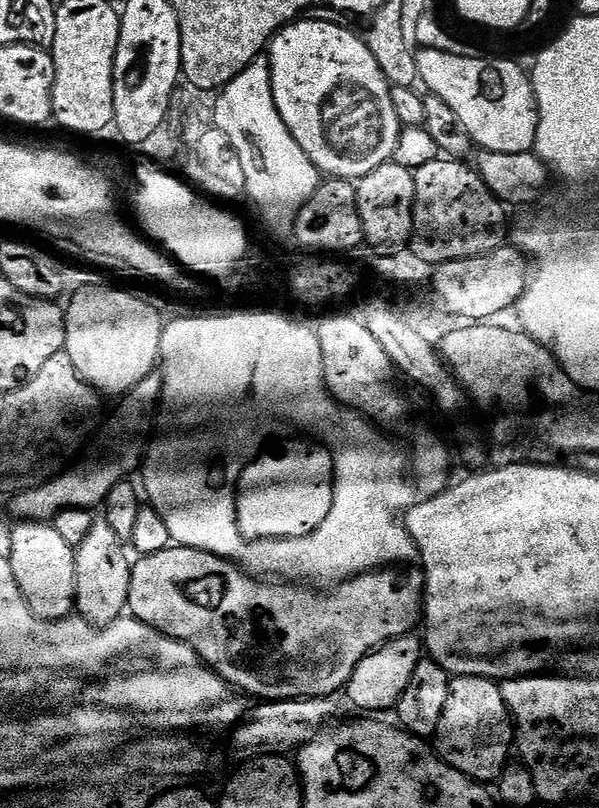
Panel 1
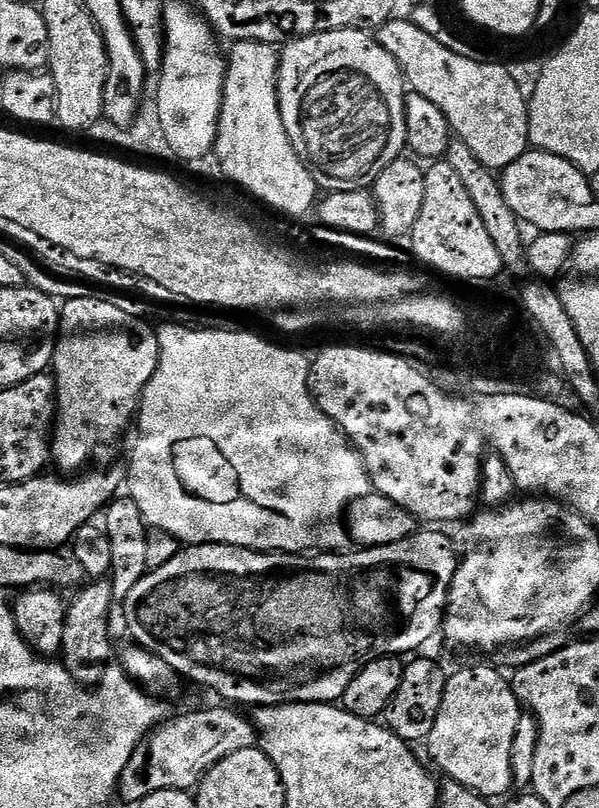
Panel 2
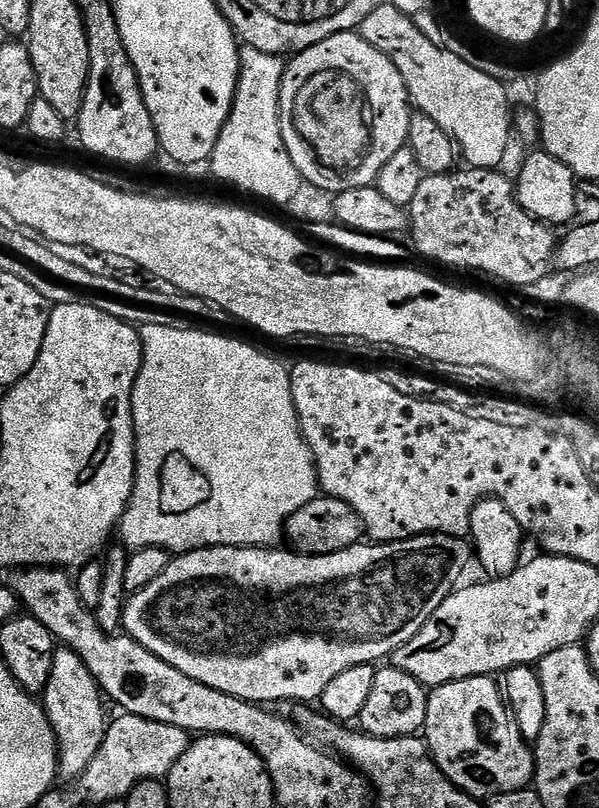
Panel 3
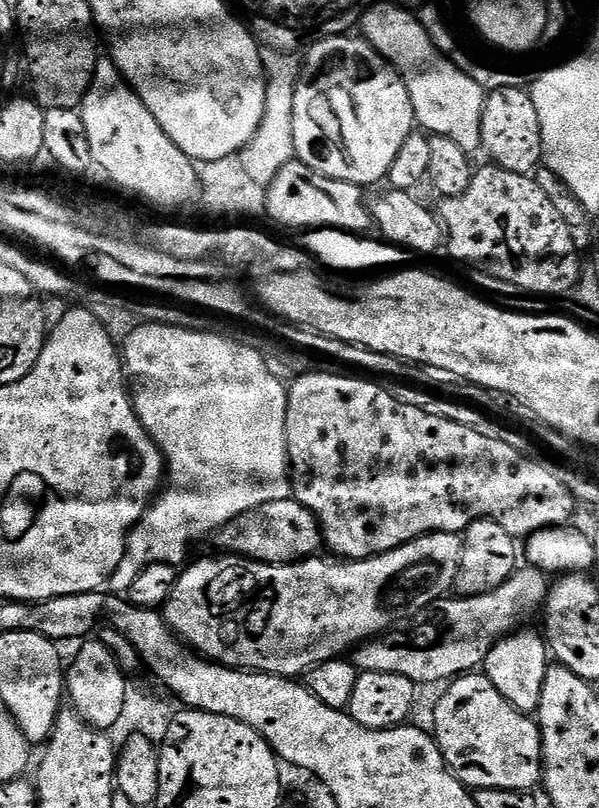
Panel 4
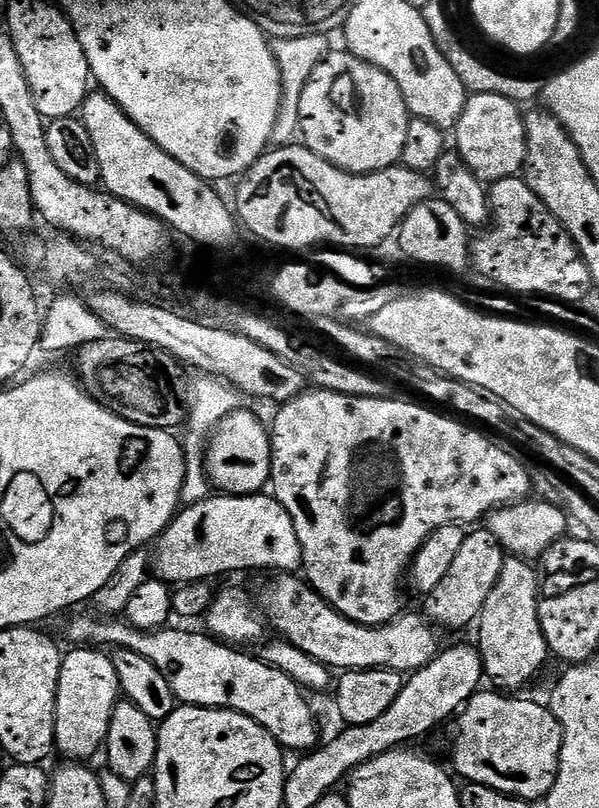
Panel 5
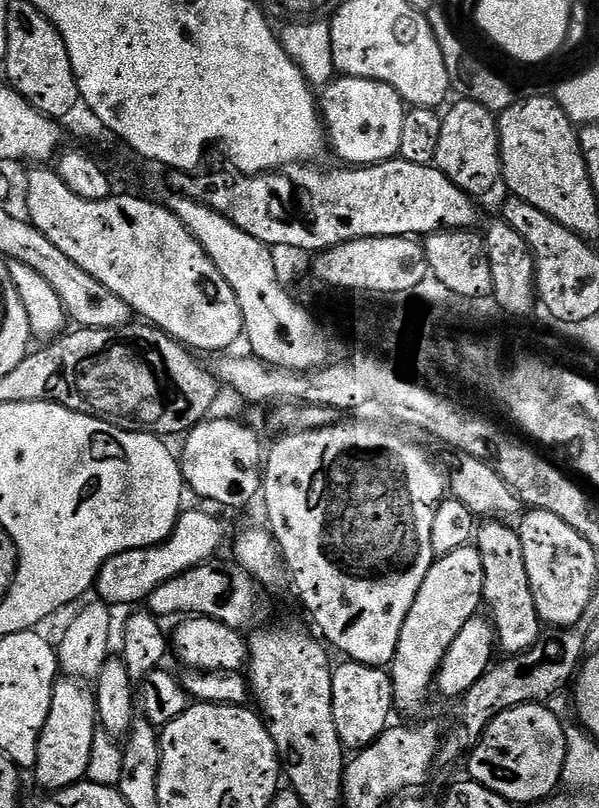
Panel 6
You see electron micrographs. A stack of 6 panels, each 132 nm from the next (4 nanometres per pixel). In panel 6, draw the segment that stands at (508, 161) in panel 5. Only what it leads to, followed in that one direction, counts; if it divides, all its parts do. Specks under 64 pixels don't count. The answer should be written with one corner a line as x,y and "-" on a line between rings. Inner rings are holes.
457,99
456,104
441,117
442,131
435,154
435,167
473,198
488,193
501,181
499,121
480,103

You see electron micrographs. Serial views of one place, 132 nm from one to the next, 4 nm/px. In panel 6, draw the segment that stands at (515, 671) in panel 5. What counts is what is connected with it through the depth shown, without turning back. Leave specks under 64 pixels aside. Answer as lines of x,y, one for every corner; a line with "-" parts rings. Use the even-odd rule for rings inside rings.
485,519
474,533
474,547
482,554
484,571
484,604
490,623
495,629
499,651
508,656
518,656
542,640
542,621
536,613
530,577
526,572
522,539
511,523

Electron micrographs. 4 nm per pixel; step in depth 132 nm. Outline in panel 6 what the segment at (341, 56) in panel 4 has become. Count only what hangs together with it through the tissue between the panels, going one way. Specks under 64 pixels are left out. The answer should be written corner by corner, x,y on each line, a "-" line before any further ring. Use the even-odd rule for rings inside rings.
340,76
323,89
318,100
326,140
348,166
380,164
399,157
406,105
389,84
357,76

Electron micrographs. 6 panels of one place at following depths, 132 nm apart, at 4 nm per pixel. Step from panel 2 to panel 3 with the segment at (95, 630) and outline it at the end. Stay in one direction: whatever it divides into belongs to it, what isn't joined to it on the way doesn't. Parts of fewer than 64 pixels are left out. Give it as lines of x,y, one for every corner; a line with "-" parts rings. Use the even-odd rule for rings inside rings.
67,646
57,647
50,678
42,693
42,703
48,720
52,723
60,750
59,775
68,776
67,778
80,776
86,766
94,762
94,754
98,754
104,741
106,700
100,691
100,683
94,678
94,674
90,674
86,662
74,649

